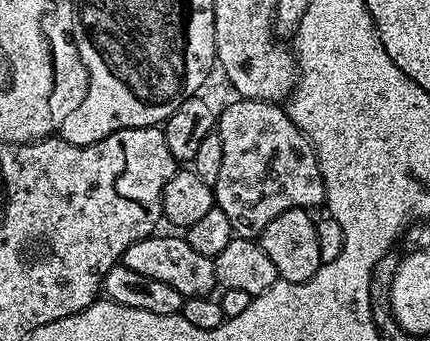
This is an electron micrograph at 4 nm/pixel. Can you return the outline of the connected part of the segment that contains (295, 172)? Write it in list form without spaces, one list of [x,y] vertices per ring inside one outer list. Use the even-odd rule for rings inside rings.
[[[234,99],[234,102],[227,107],[226,110],[219,112],[216,117],[216,131],[220,135],[220,144],[224,147],[224,156],[220,162],[220,176],[216,179],[216,183],[212,186],[214,190],[214,203],[216,208],[224,211],[224,215],[228,215],[228,223],[232,223],[232,231],[235,237],[249,237],[251,239],[261,238],[264,227],[268,227],[268,223],[272,223],[272,219],[276,219],[276,215],[284,215],[284,211],[289,209],[313,210],[313,205],[321,206],[326,199],[324,191],[324,179],[322,178],[322,167],[320,159],[316,155],[316,151],[312,147],[312,143],[300,131],[300,127],[296,127],[296,123],[292,123],[289,112],[281,104],[273,101],[252,101],[249,99]]]

